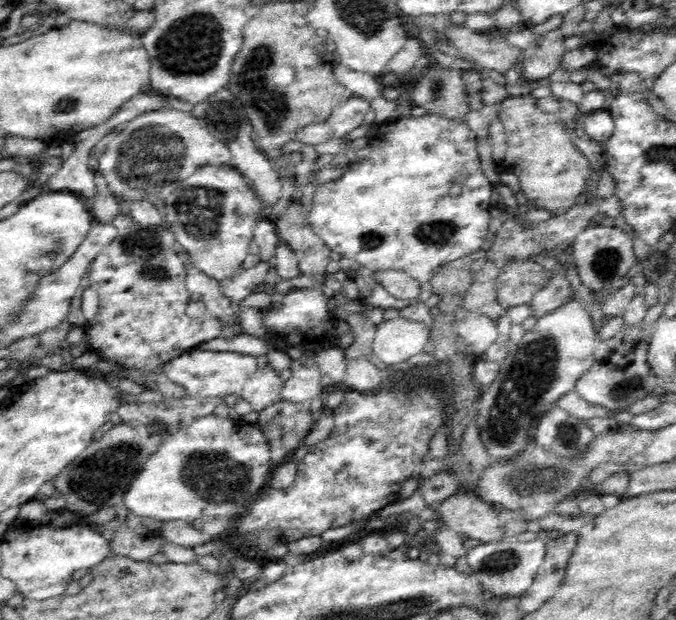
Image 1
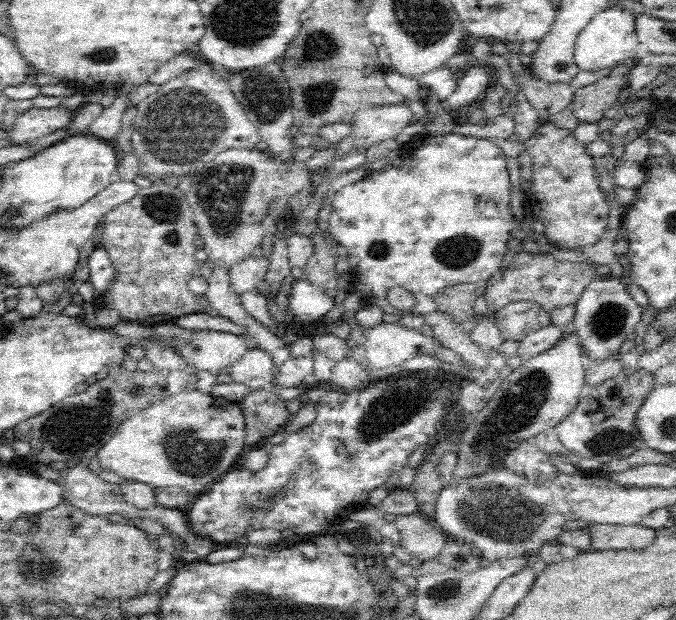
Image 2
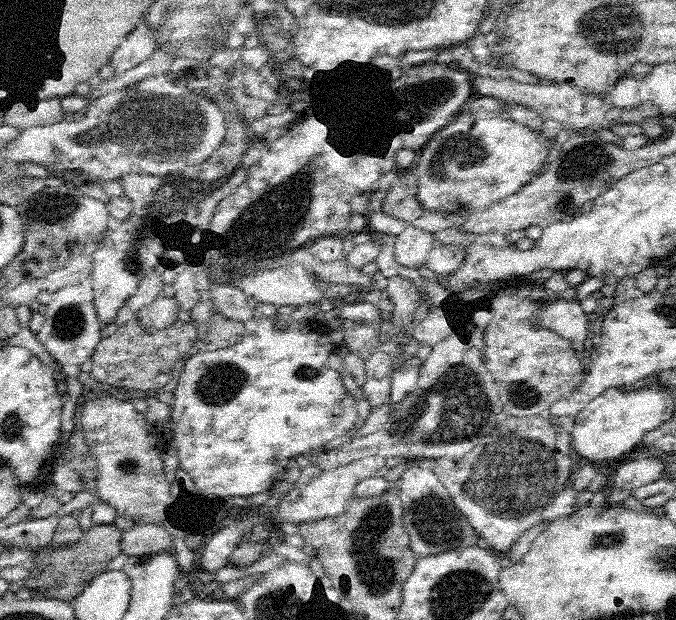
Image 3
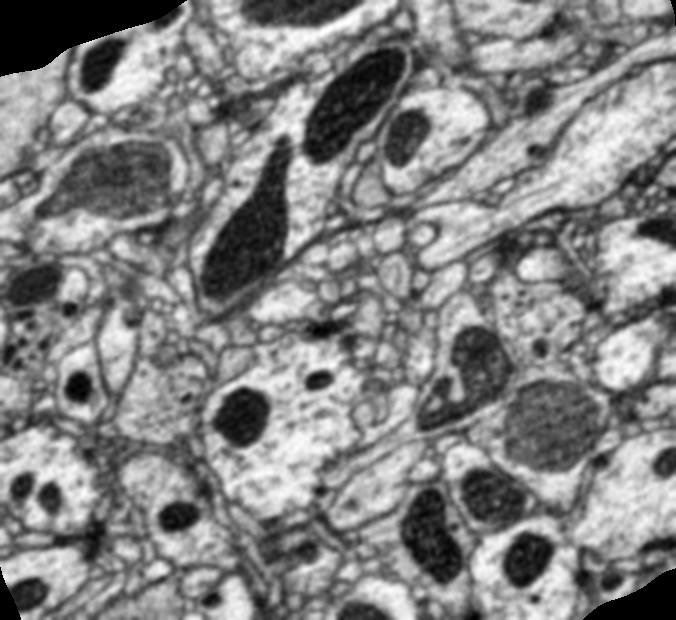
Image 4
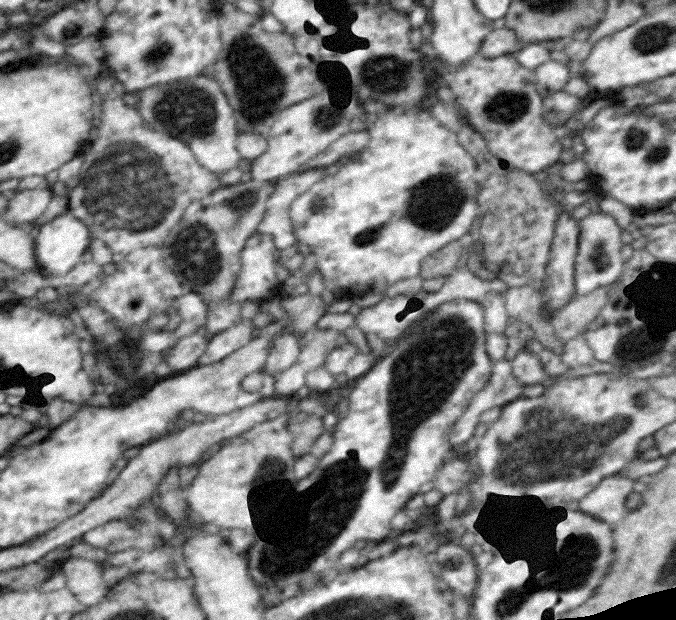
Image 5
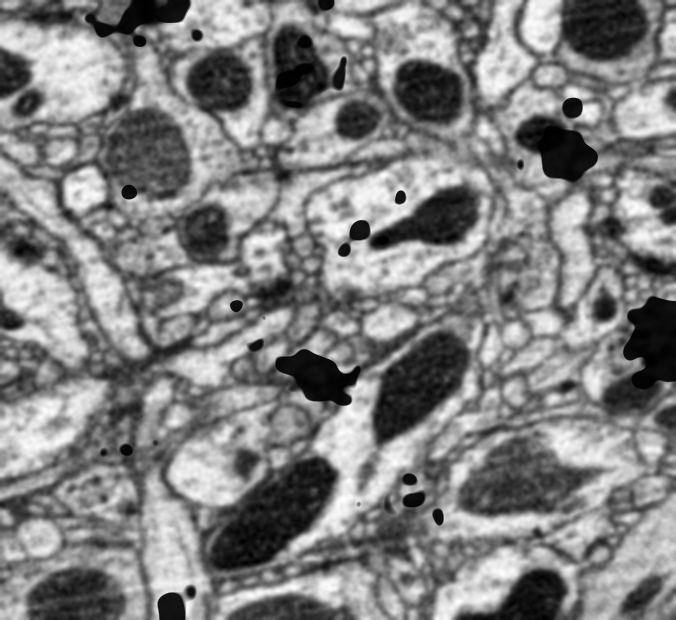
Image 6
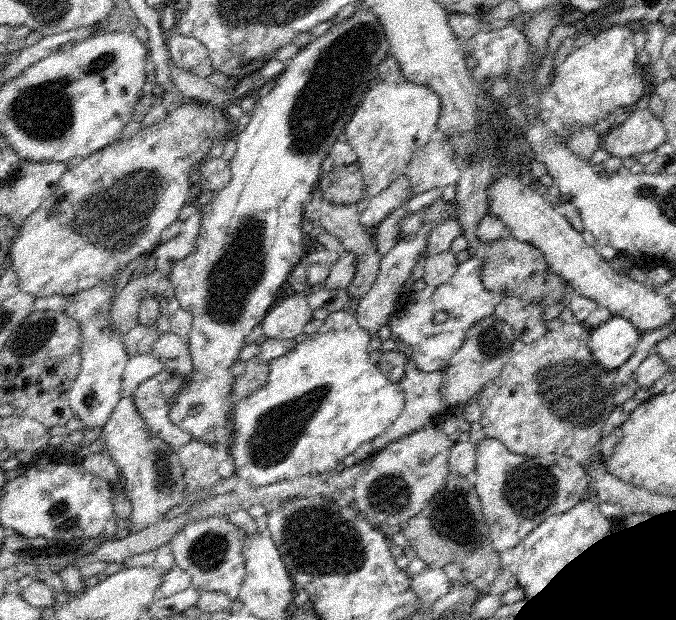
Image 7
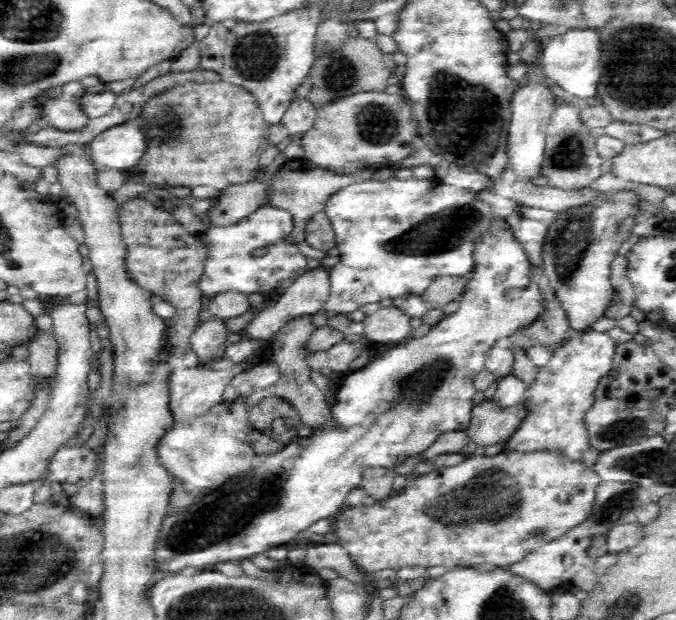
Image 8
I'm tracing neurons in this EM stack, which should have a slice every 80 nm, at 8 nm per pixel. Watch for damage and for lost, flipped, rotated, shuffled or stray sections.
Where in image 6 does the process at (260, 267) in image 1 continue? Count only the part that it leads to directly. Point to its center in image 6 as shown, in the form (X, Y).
(219, 330)

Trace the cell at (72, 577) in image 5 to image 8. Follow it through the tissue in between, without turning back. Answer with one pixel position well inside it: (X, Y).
(11, 498)

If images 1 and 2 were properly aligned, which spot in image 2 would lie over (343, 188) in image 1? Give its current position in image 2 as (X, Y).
(367, 191)

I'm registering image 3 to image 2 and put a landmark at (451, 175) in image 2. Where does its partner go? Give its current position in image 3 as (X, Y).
(239, 456)

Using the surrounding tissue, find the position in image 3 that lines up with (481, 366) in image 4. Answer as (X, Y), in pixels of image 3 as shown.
(462, 400)

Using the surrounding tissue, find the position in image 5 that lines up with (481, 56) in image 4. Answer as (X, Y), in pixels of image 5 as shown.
(186, 559)

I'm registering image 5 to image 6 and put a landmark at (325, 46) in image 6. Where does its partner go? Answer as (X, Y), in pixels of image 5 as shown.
(280, 52)

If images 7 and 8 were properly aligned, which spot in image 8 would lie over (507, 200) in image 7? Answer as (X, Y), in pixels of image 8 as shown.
(137, 325)

